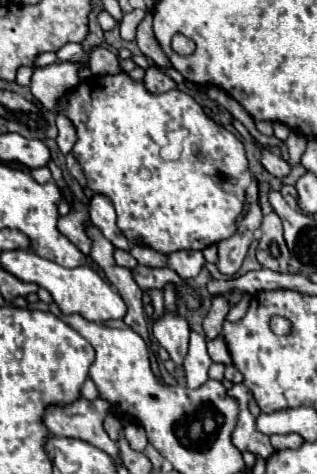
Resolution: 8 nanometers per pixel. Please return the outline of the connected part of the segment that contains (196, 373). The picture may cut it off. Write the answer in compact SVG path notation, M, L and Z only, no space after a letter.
M190 332L190 346L182 364L188 388L200 388L208 380L208 368L212 364L212 358L206 352L206 340L202 334Z

